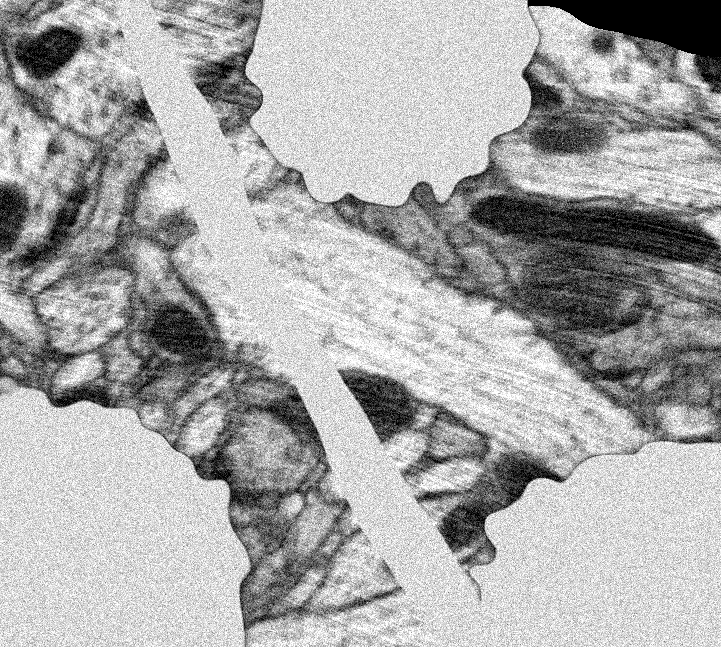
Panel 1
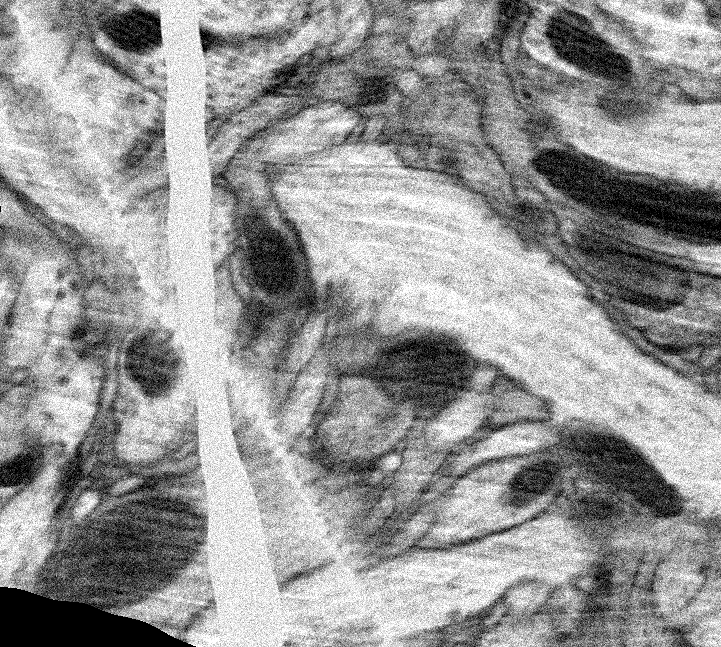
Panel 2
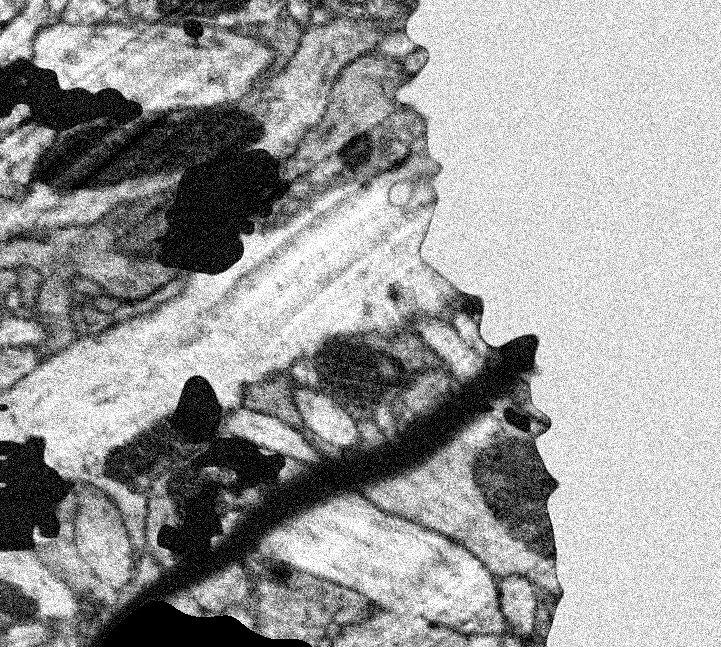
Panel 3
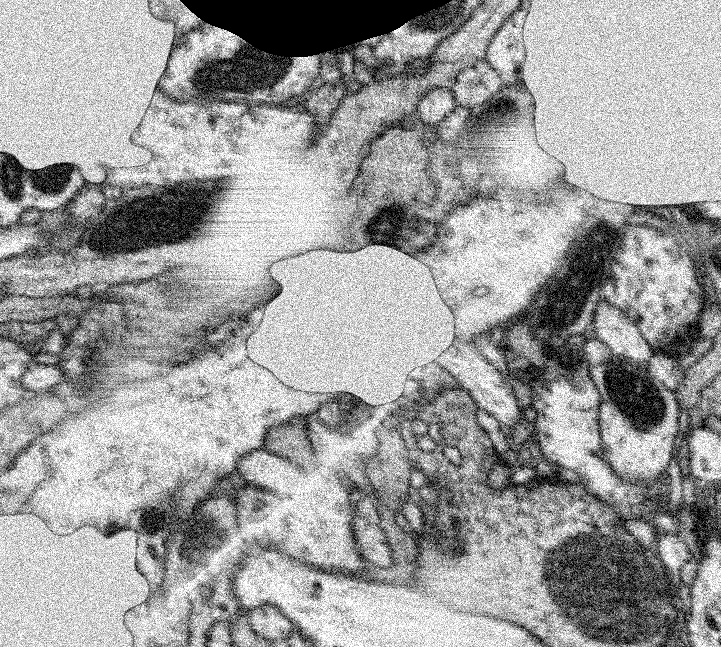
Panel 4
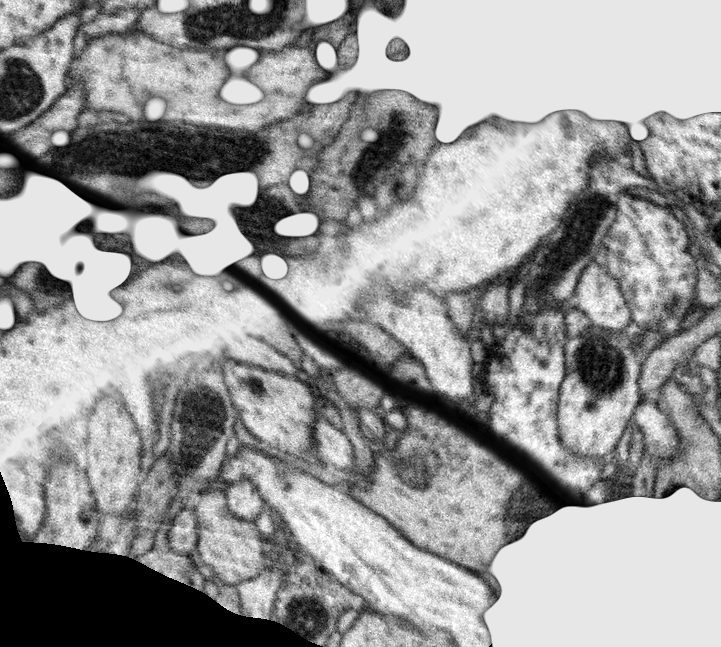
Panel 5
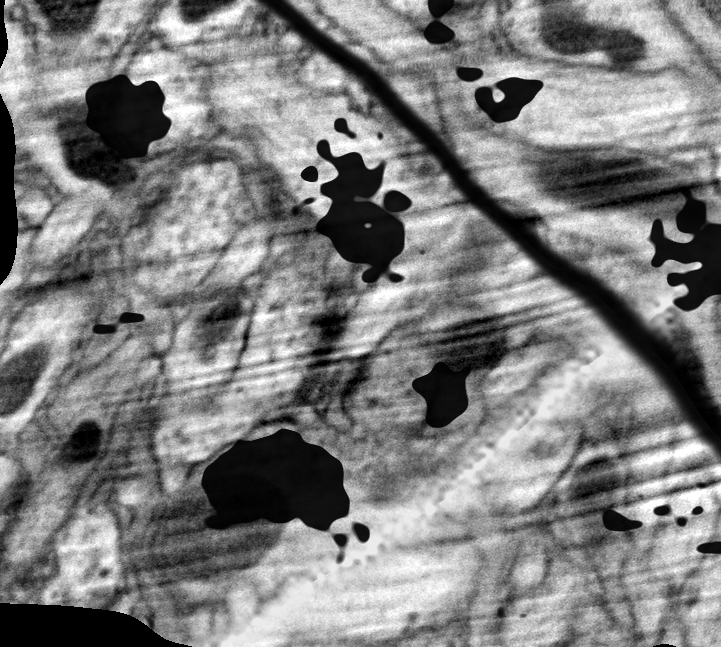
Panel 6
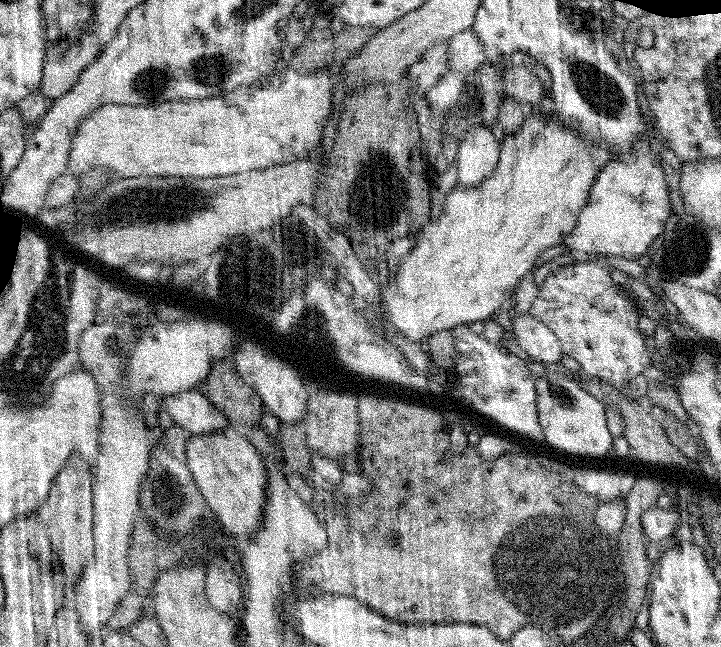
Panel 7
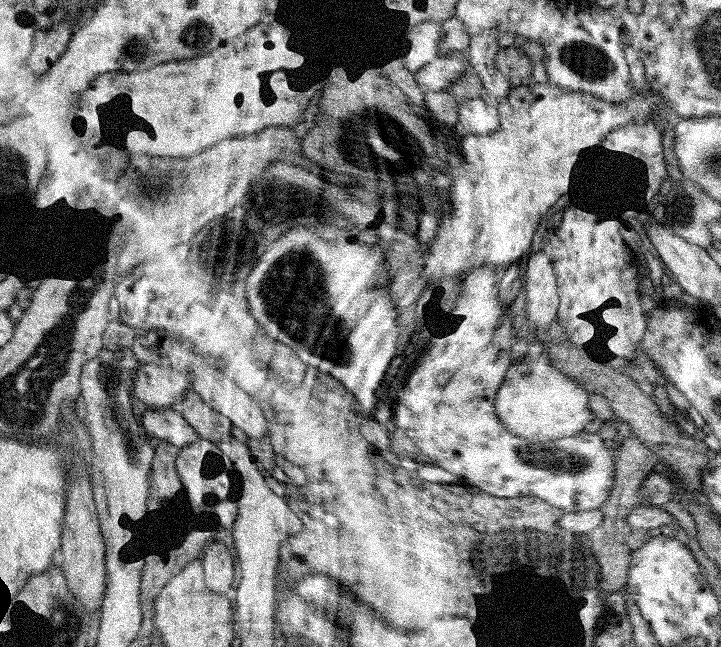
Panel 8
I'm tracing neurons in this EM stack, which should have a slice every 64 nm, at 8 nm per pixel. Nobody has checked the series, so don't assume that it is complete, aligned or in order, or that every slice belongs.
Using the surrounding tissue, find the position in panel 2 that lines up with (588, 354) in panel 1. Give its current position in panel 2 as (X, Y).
(643, 329)

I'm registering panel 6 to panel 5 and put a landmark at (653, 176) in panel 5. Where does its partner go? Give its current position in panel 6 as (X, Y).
(202, 136)

